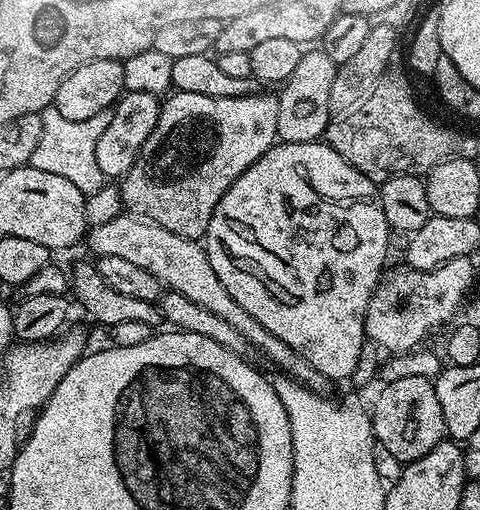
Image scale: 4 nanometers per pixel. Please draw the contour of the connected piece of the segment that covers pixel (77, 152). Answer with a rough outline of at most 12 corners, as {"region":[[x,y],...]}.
{"region":[[113,109],[89,119],[42,110],[30,165],[93,195],[106,181],[95,149]]}

